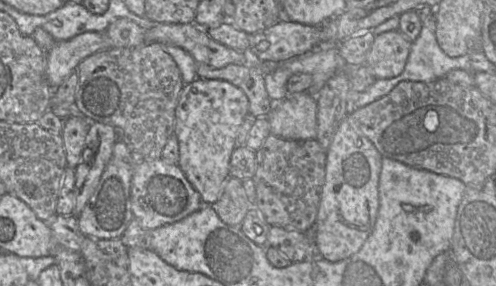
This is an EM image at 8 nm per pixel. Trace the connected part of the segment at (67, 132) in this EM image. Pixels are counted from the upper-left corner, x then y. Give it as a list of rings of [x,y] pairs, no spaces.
[[[73,114],[64,119],[61,136],[64,141],[67,166],[76,168],[83,160],[89,128],[87,117],[82,114]]]

